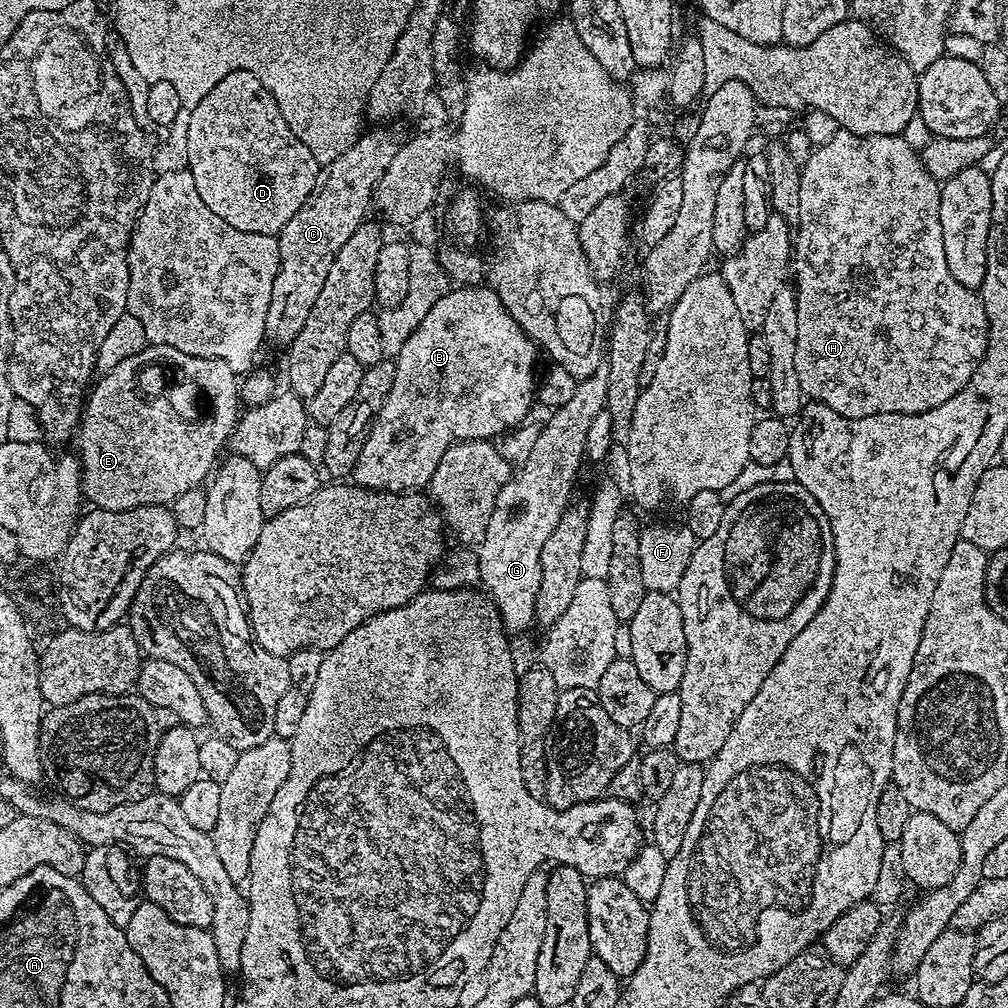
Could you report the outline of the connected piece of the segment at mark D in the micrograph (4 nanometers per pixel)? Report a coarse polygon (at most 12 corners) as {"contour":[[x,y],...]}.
{"contour":[[221,75],[186,117],[196,197],[279,233],[309,157],[257,85]]}

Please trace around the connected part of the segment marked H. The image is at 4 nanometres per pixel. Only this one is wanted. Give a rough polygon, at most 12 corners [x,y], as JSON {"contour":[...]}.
{"contour":[[903,135],[801,167],[792,375],[849,420],[988,346]]}

